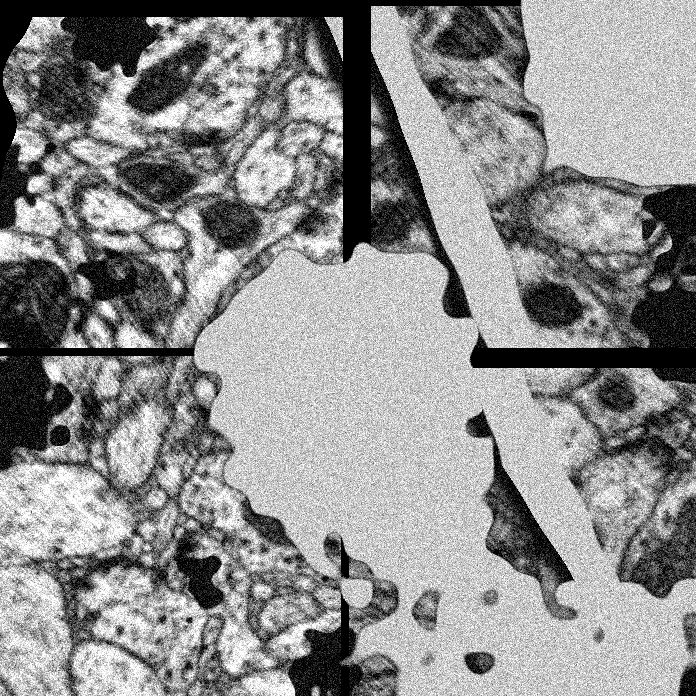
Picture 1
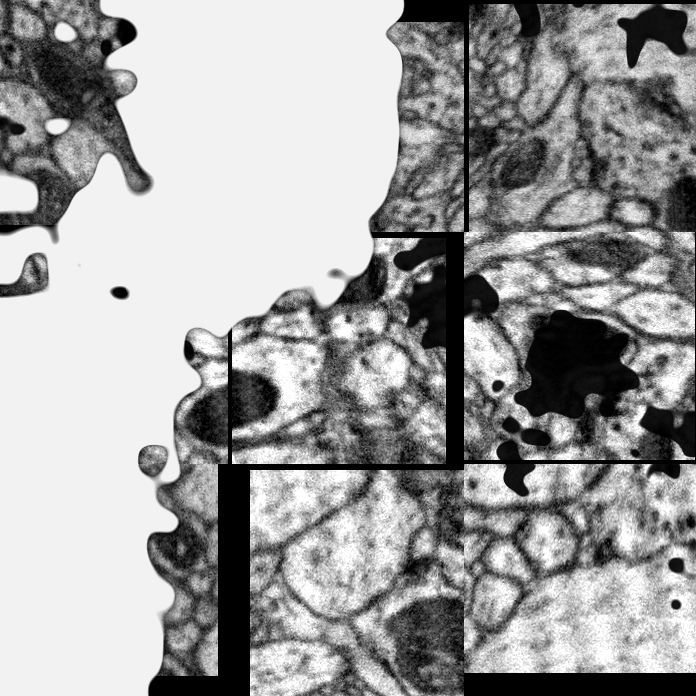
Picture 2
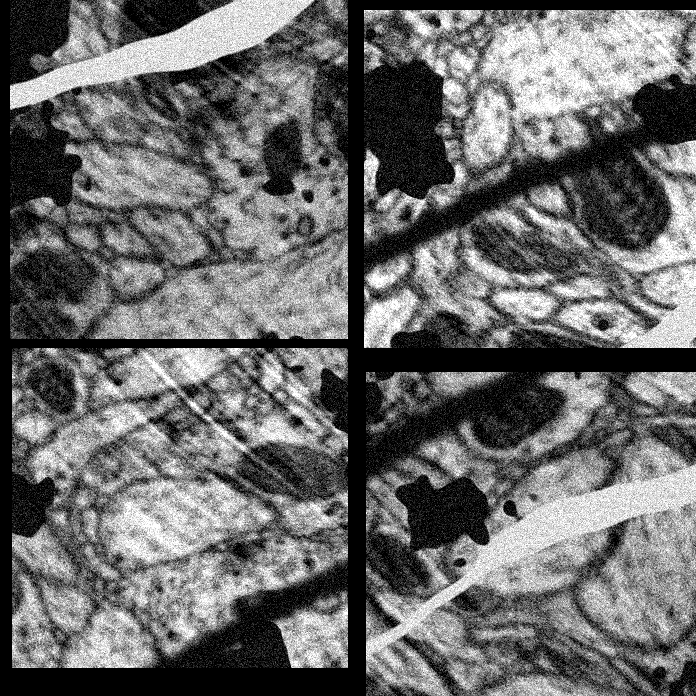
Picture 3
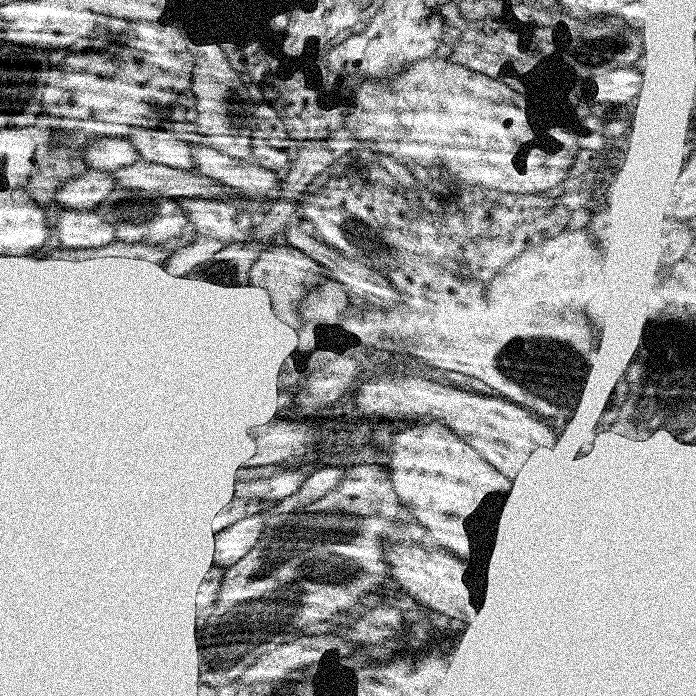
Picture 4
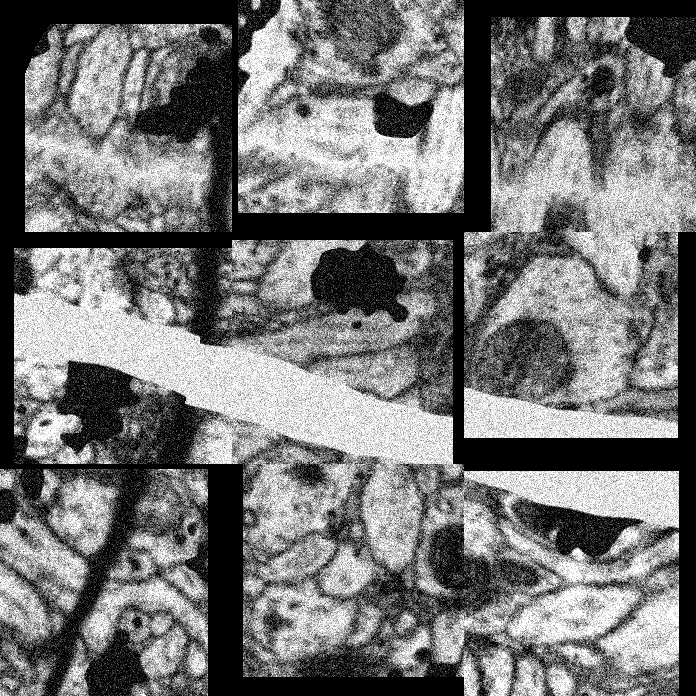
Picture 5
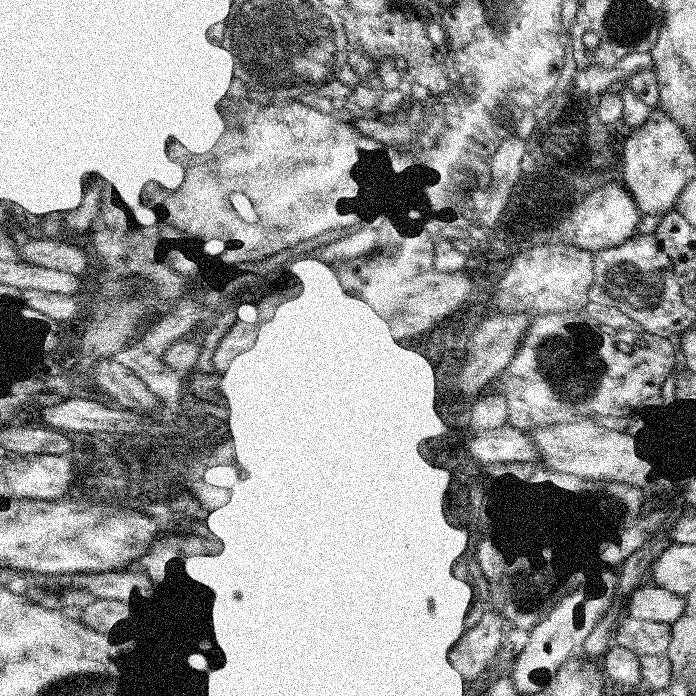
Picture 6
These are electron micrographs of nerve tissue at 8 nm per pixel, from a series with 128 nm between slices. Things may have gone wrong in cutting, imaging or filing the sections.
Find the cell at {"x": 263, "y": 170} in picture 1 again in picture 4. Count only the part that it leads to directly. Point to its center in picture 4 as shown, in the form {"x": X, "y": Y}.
{"x": 284, "y": 274}

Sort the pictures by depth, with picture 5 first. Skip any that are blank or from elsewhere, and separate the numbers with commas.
5, 6, 4, 2, 3, 1

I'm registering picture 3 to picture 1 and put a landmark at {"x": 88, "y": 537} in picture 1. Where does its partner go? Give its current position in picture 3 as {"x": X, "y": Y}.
{"x": 497, "y": 53}

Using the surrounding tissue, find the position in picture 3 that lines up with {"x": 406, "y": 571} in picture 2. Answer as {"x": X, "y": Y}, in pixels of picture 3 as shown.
{"x": 21, "y": 223}

